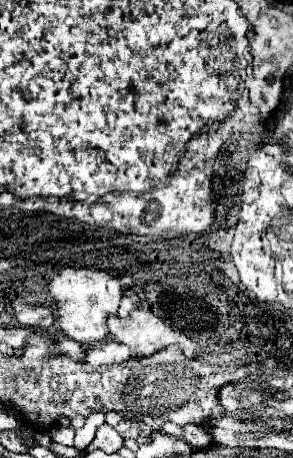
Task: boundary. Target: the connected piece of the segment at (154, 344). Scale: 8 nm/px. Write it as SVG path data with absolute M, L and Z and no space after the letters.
M133 310L131 318L123 320L117 316L109 316L107 320L111 336L133 348L137 356L153 356L155 352L167 348L169 344L179 346L187 358L199 358L203 356L203 350L197 348L197 344L187 338L181 332L175 332L171 326L167 326L159 316L151 314L149 310Z

